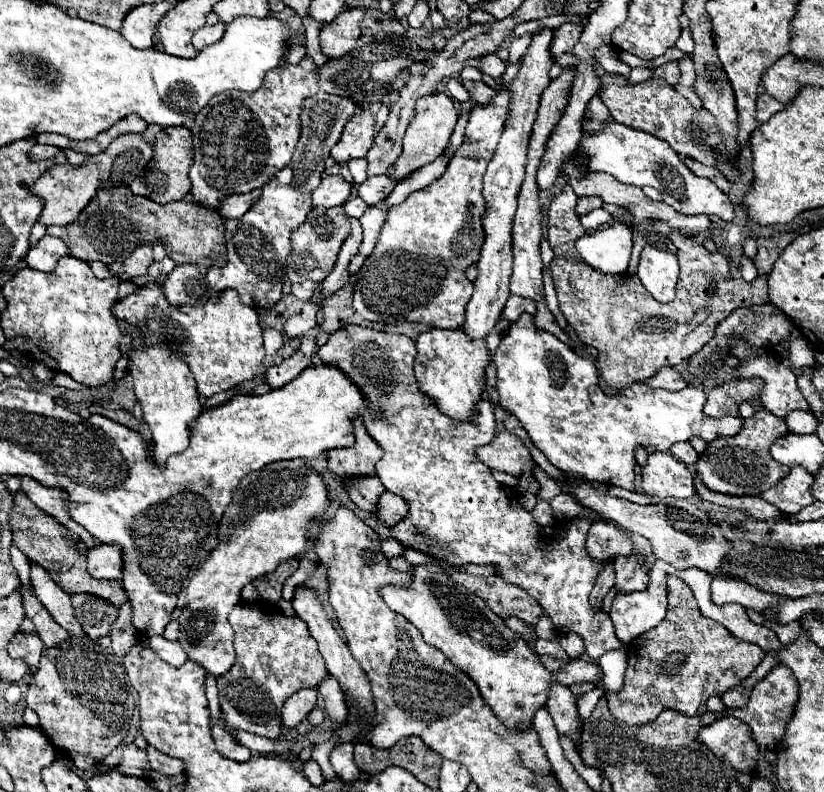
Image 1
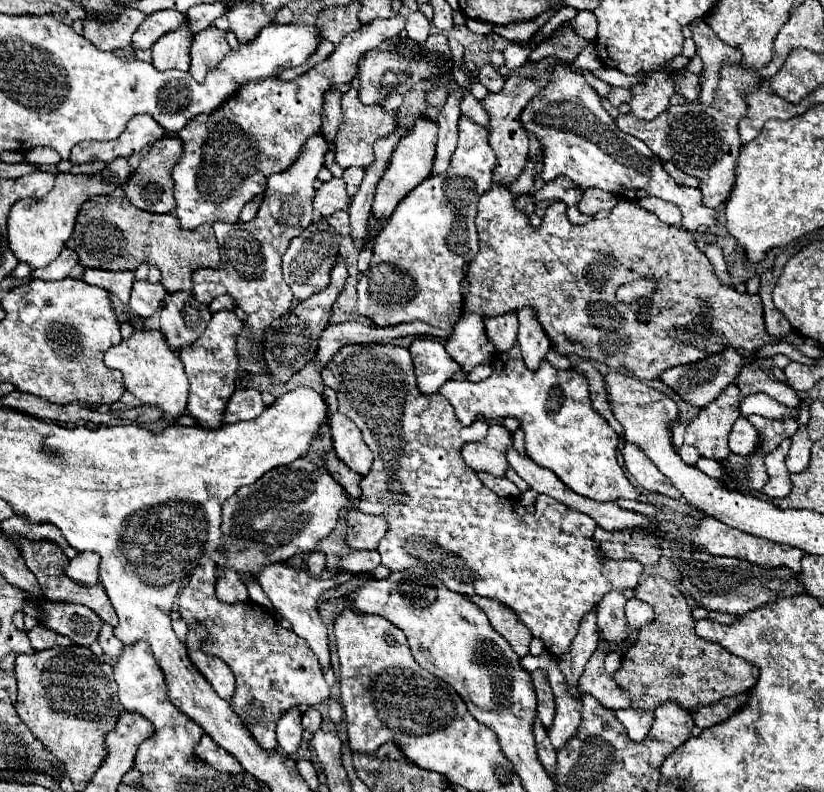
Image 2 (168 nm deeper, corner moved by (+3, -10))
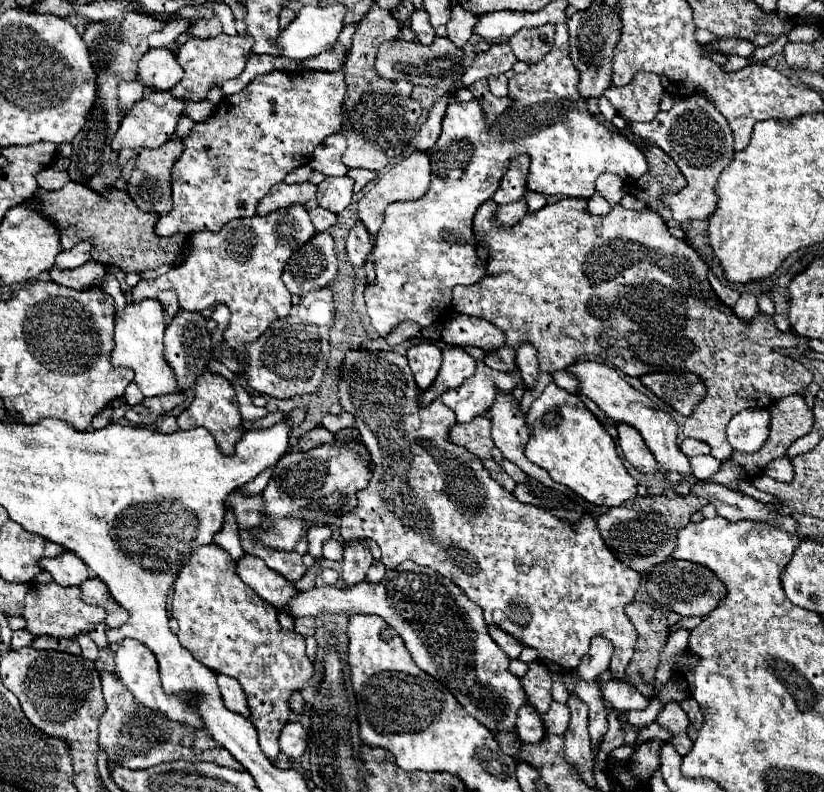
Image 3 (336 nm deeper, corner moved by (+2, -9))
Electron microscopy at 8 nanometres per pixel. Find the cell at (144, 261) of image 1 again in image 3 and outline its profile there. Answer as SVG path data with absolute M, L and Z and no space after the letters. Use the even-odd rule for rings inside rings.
M94 260L78 266L78 268L72 268L72 270L56 270L52 268L50 270L50 278L58 284L64 284L68 288L74 288L74 290L86 290L86 288L92 288L96 280L106 280L108 278L108 272L106 272L106 266L102 264L96 264Z

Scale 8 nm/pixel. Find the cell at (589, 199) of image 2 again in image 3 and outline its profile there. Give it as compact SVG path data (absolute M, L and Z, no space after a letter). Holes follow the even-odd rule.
M602 174L602 176L598 176L598 180L596 180L596 192L602 196L602 198L606 198L606 202L610 204L610 206L616 206L616 204L620 204L620 200L624 198L624 194L626 194L626 188L624 188L624 182L622 182L622 178L618 178L616 174Z

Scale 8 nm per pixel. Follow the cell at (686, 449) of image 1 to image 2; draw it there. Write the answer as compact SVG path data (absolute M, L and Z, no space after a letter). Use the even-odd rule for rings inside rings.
M681 445L681 447L677 449L677 453L679 453L681 459L683 459L685 463L689 463L689 465L695 465L697 459L701 457L701 453L697 451L697 447L693 447L693 445Z

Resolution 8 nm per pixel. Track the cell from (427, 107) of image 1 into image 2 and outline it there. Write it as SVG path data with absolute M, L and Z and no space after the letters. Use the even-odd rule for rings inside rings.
M419 117L415 127L411 129L409 135L405 135L391 159L389 159L389 165L381 177L381 181L377 183L377 191L375 191L375 199L373 199L373 207L371 207L371 215L377 219L377 221L387 221L393 213L393 209L397 207L397 203L411 191L415 189L421 181L425 181L429 175L431 175L431 169L433 169L433 161L435 161L435 143L437 143L437 125L427 119L427 117Z

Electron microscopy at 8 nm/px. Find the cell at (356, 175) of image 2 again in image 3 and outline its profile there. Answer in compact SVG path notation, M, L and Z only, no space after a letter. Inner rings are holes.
M350 168L348 176L354 180L354 192L360 192L370 180L374 180L376 172L370 172L366 168Z

